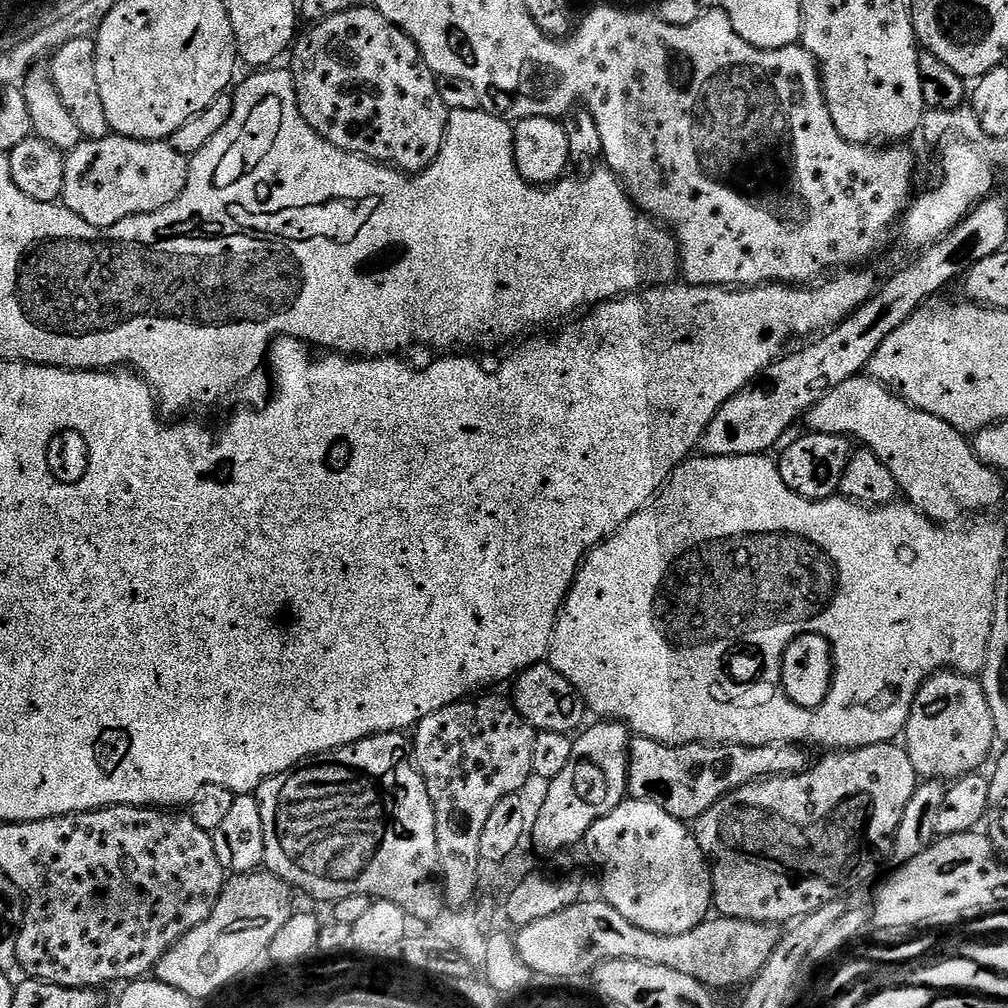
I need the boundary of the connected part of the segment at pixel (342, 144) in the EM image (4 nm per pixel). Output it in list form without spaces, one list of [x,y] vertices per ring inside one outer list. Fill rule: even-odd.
[[[374,6],[351,8],[345,12],[327,16],[326,19],[313,23],[309,28],[312,29],[305,36],[303,33],[295,41],[290,52],[290,57],[292,56],[290,71],[292,81],[296,84],[296,101],[302,118],[306,118],[306,122],[323,140],[330,142],[336,148],[342,149],[343,152],[353,152],[356,156],[364,156],[367,160],[375,160],[377,164],[389,165],[405,174],[425,172],[436,161],[442,150],[442,142],[448,129],[449,109],[443,104],[442,97],[438,92],[436,73],[428,69],[415,42],[401,28],[394,26],[394,22],[390,22]]]

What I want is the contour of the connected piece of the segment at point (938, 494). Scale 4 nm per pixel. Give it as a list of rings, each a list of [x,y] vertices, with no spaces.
[[[845,386],[843,388],[834,388],[827,396],[823,396],[821,400],[808,411],[806,417],[807,427],[814,432],[822,434],[834,434],[835,436],[847,436],[853,441],[859,442],[863,447],[868,448],[874,454],[878,454],[878,458],[882,458],[882,466],[886,466],[886,470],[890,470],[890,474],[894,474],[897,489],[909,500],[911,507],[917,512],[921,512],[923,516],[927,516],[929,520],[937,522],[952,522],[948,520],[956,520],[959,516],[964,516],[967,512],[980,512],[983,508],[996,508],[1004,500],[1004,480],[1005,477],[997,472],[995,468],[986,467],[981,460],[976,457],[976,451],[972,449],[969,437],[965,435],[961,429],[950,426],[948,420],[938,418],[934,414],[926,414],[926,410],[918,410],[913,408],[900,396],[893,394],[889,389],[883,386],[871,386],[872,388],[852,388],[856,386]]]

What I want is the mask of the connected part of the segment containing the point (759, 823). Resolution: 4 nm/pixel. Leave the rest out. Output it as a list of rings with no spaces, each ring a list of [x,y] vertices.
[[[896,742],[832,750],[824,755],[828,756],[817,764],[815,761],[804,772],[755,780],[726,793],[694,821],[696,841],[712,869],[714,908],[721,917],[787,925],[809,916],[831,900],[847,897],[847,892],[875,874],[880,855],[891,845],[906,802],[910,802],[916,789],[914,762]]]

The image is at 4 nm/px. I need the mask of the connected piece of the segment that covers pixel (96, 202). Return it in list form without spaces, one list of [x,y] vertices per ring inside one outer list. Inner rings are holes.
[[[115,134],[101,140],[81,139],[79,146],[73,148],[64,158],[64,194],[62,203],[65,208],[68,208],[74,214],[78,214],[78,218],[82,218],[82,222],[90,222],[90,226],[94,226],[95,228],[109,228],[131,216],[150,214],[151,212],[157,212],[166,206],[170,206],[170,202],[174,202],[174,198],[178,198],[178,194],[182,194],[182,190],[186,186],[189,163],[189,157],[178,154],[178,150],[168,140],[135,140],[129,136],[117,136]]]

